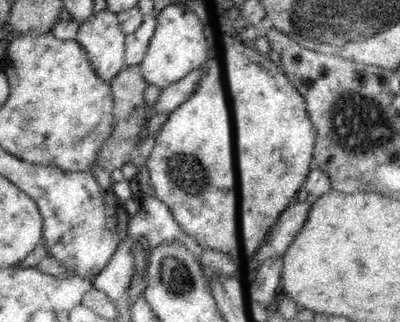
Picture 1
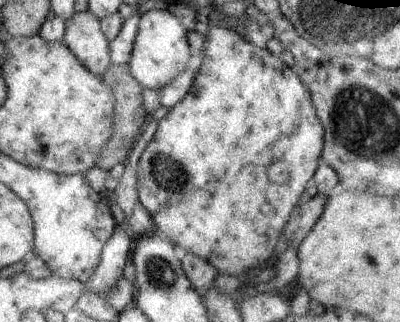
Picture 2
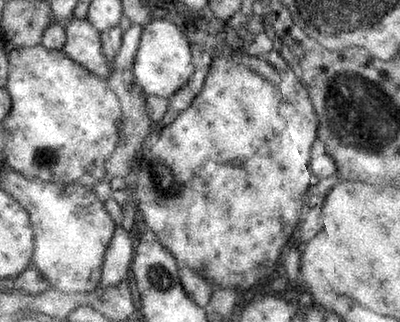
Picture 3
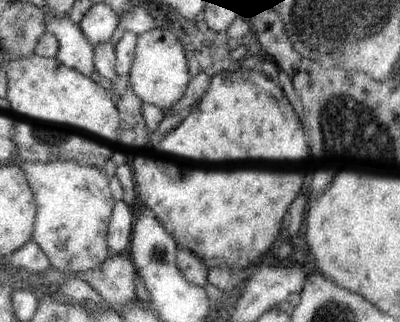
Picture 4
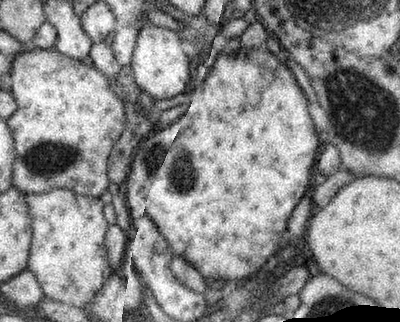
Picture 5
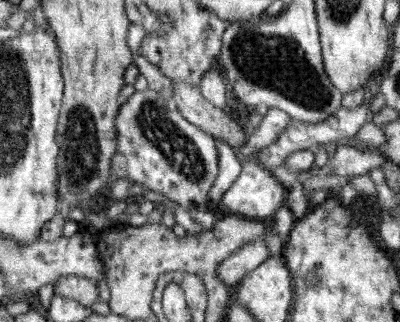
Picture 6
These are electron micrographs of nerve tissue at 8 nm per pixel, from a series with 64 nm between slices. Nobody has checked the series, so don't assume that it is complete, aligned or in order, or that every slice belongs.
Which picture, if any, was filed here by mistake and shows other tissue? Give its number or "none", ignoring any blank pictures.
6

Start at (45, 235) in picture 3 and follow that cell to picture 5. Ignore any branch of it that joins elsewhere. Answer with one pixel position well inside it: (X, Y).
(68, 256)

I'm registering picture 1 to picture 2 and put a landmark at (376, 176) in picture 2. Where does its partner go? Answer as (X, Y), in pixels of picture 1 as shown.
(368, 177)

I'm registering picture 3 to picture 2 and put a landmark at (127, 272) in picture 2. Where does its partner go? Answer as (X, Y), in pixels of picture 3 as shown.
(128, 282)

